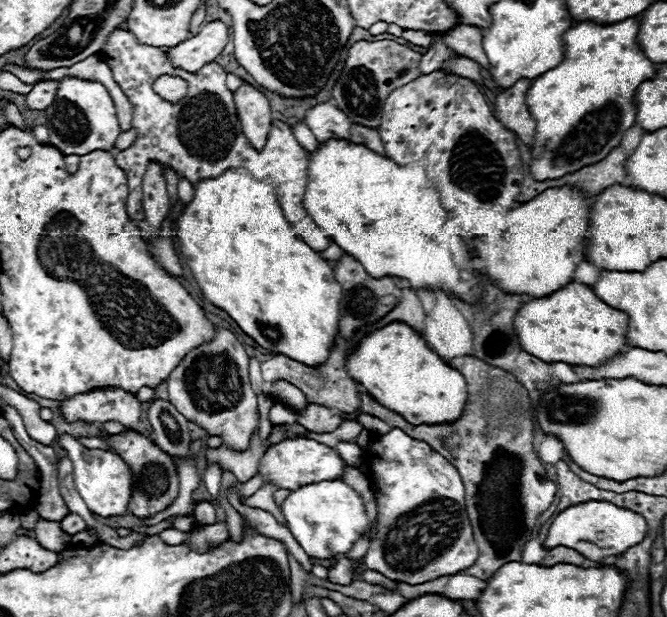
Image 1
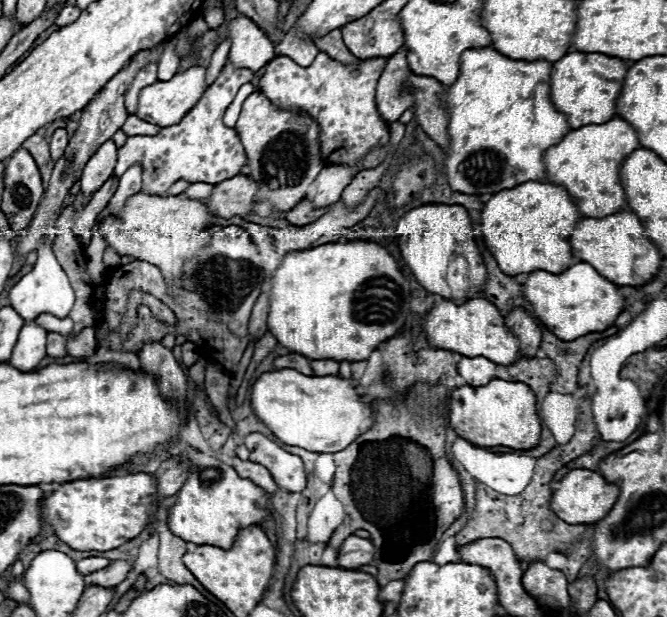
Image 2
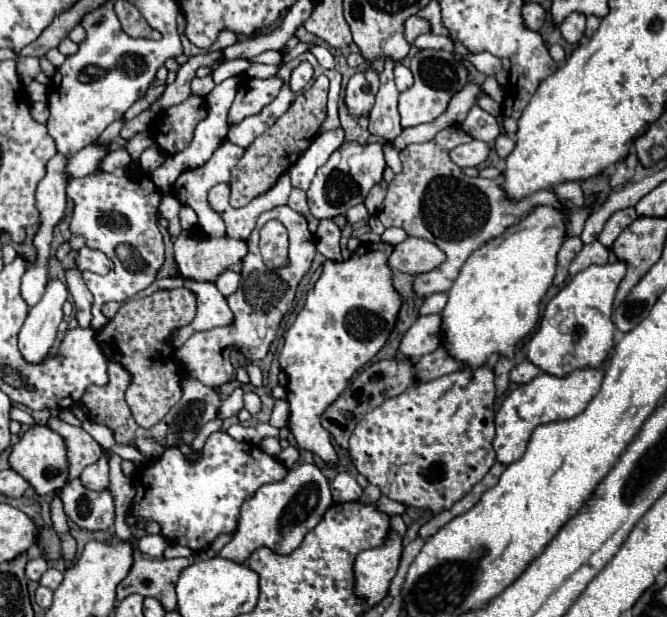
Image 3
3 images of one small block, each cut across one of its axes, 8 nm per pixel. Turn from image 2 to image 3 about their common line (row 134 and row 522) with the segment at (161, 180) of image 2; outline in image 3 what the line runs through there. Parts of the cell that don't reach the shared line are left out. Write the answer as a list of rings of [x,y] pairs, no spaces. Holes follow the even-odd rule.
[[[218,430],[208,436],[204,446],[204,456],[198,462],[188,462],[178,448],[168,448],[162,452],[158,460],[152,460],[150,464],[138,468],[134,472],[134,480],[140,482],[140,490],[136,488],[136,496],[130,508],[130,514],[140,520],[152,520],[160,526],[160,536],[164,536],[170,542],[176,542],[180,546],[188,546],[194,552],[200,552],[202,548],[210,546],[220,534],[234,534],[240,506],[264,484],[278,482],[286,478],[288,468],[278,460],[262,452],[254,444],[236,442],[232,440],[224,430]]]

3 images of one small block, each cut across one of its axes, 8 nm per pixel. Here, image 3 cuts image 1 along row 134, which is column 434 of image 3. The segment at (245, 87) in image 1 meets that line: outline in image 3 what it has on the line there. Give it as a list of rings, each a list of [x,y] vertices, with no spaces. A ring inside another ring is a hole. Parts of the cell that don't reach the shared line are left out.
[[[408,236],[404,242],[394,246],[388,258],[388,266],[394,272],[422,274],[440,266],[444,258],[446,254],[442,254],[442,250],[438,250],[438,246],[434,246],[432,242],[426,242],[424,238]]]

